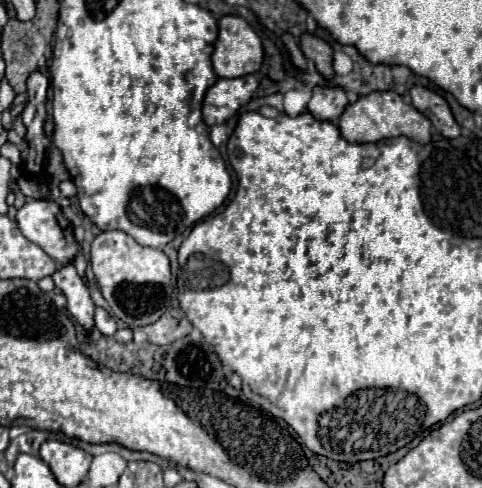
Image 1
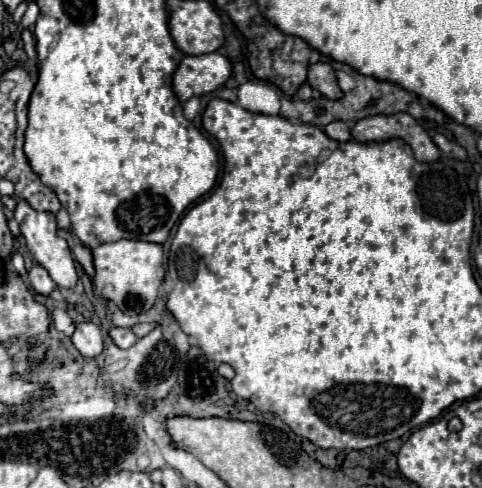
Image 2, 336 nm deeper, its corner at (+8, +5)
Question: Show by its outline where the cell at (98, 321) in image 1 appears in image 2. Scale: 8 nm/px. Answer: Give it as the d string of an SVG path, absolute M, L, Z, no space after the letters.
M112 326L108 334L110 334L112 342L114 342L118 348L130 348L130 346L136 342L136 336L132 334L130 328L118 328L118 326Z

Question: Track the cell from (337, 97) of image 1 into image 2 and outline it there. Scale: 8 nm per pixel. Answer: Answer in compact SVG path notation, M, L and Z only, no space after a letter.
M336 120L336 122L326 124L326 126L324 126L324 132L326 132L330 138L340 140L340 142L344 142L344 140L350 138L350 128L348 128L348 124L342 122L342 120Z

